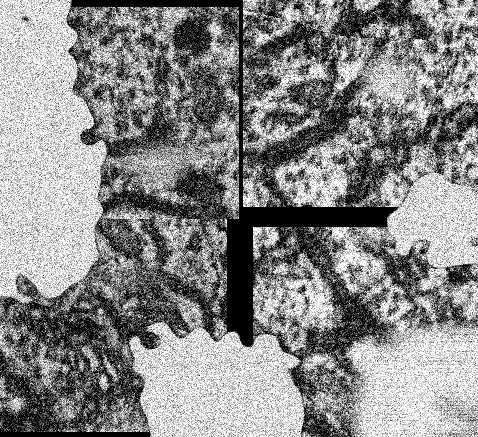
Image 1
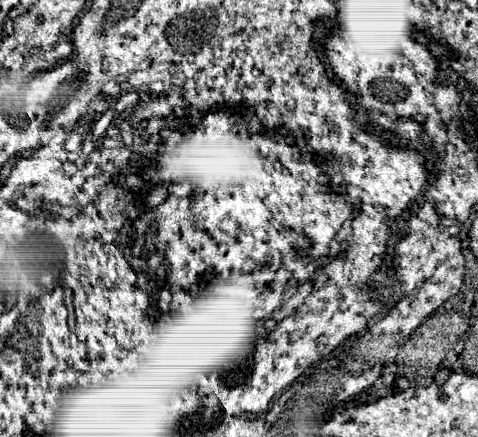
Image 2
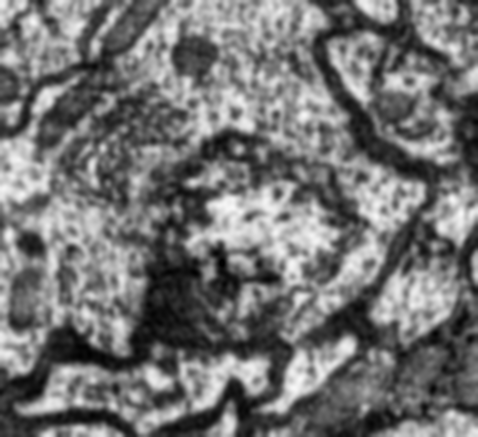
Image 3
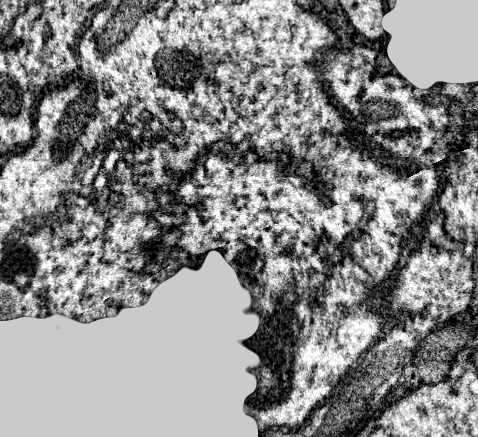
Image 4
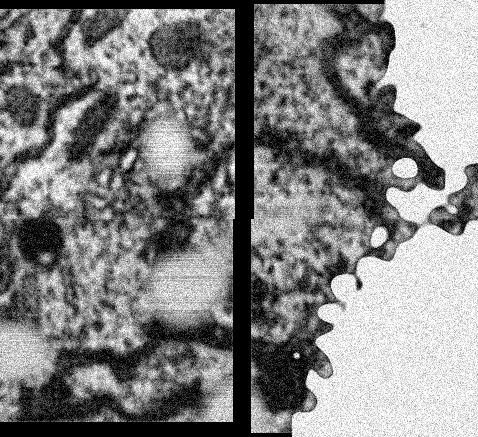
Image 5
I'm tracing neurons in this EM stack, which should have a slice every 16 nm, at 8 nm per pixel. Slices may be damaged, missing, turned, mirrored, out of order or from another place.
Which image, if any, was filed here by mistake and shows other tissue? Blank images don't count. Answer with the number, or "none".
none

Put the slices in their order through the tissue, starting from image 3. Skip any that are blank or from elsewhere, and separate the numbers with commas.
3, 1, 4, 5, 2

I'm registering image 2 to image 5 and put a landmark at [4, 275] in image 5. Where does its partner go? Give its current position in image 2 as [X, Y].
[8, 294]

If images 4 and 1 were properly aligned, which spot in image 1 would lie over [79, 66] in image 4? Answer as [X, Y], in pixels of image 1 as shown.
[158, 269]

